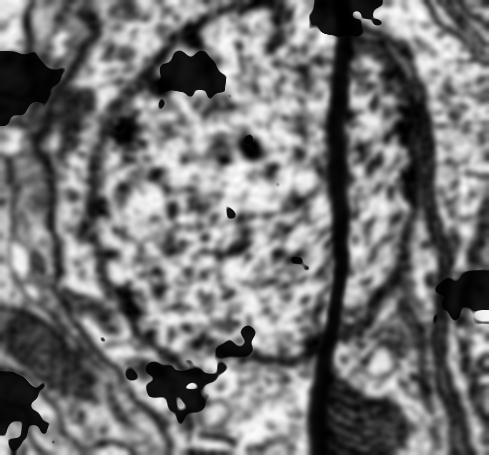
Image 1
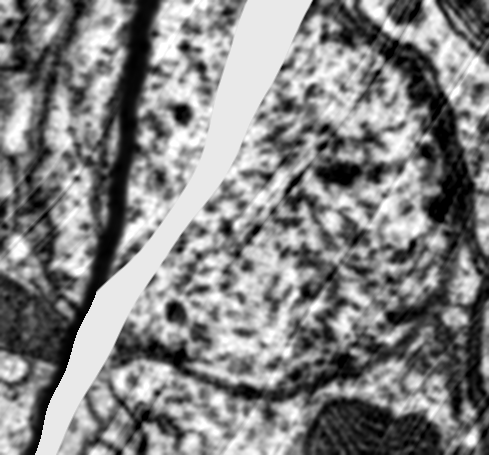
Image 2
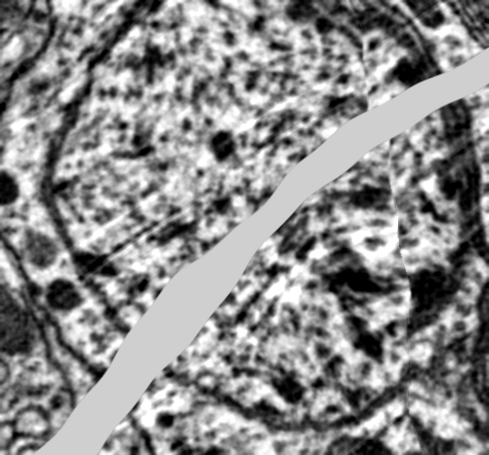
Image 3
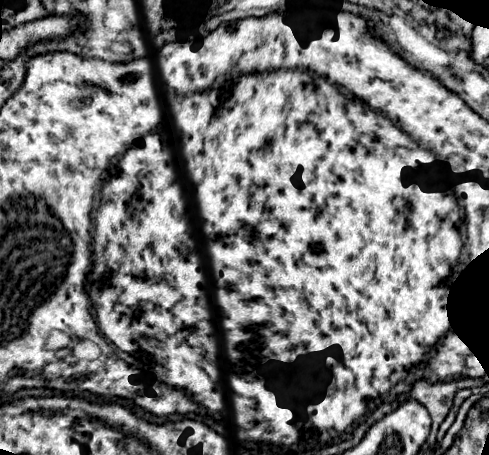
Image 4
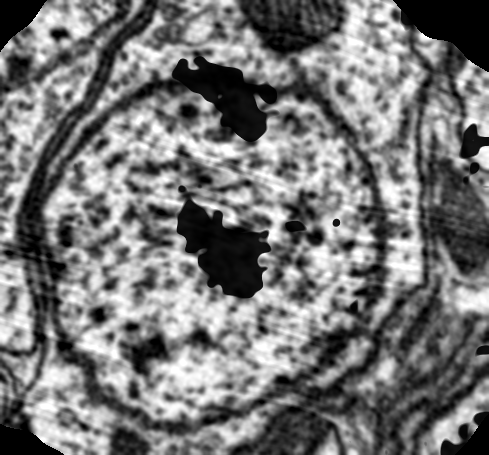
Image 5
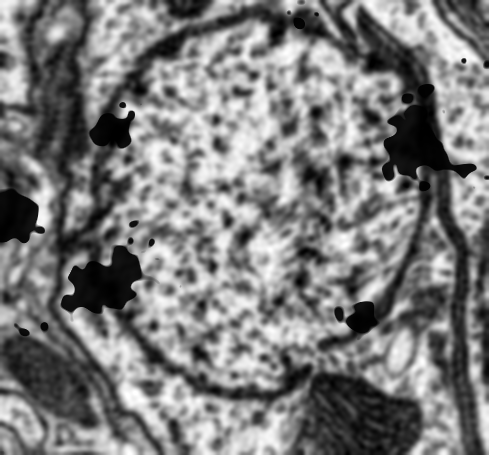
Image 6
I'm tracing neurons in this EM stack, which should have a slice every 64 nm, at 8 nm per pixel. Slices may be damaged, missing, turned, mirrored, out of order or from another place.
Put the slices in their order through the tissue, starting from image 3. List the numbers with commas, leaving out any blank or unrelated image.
3, 4, 2, 1, 6, 5

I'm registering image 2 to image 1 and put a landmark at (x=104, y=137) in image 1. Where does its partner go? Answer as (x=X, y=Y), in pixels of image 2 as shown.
(x=112, y=126)

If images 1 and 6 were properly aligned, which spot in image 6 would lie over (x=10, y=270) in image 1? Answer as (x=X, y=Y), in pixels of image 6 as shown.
(x=3, y=288)

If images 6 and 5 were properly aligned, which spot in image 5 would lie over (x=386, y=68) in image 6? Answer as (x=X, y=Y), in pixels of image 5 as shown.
(x=45, y=256)

